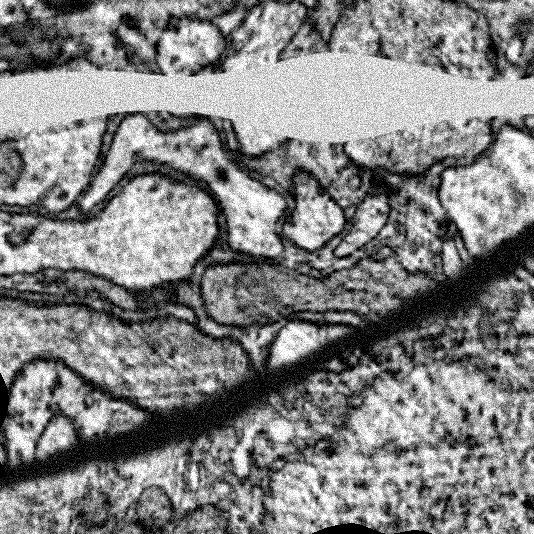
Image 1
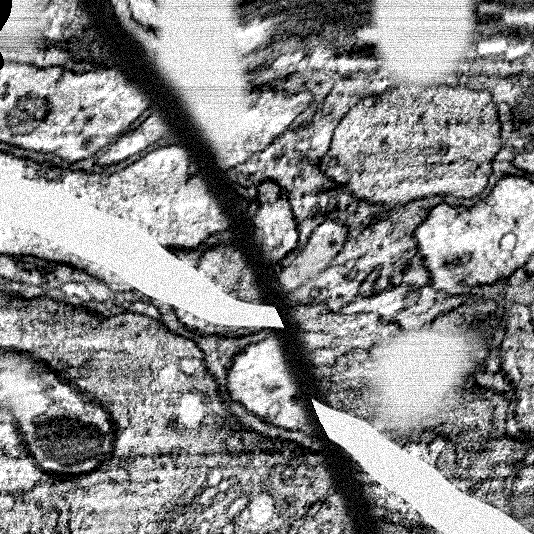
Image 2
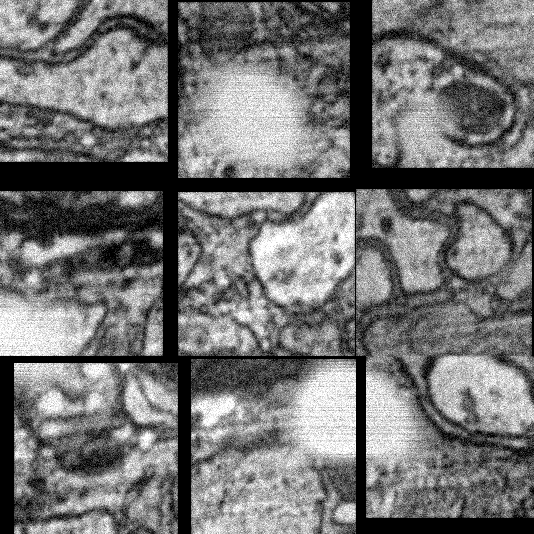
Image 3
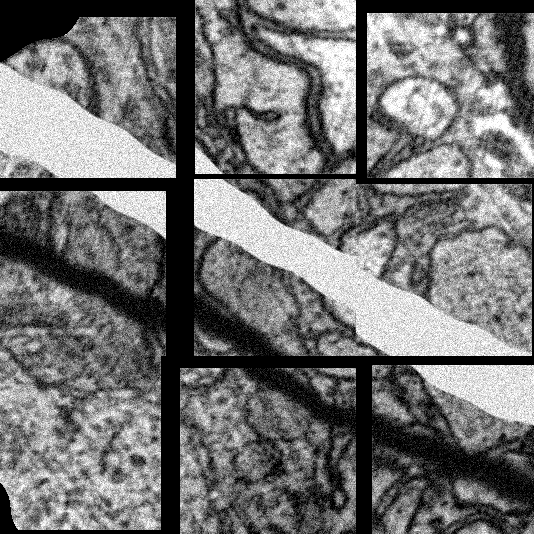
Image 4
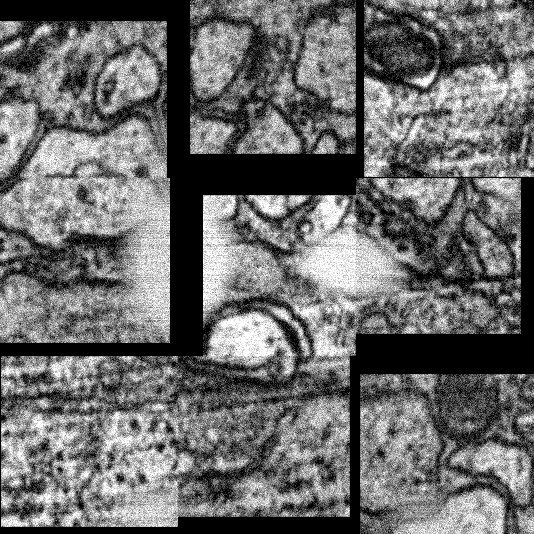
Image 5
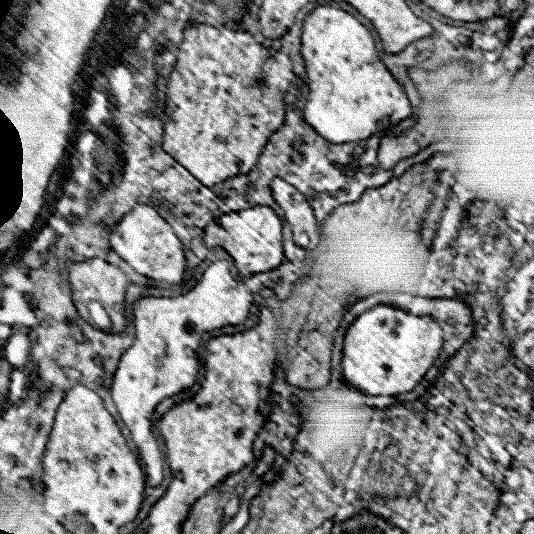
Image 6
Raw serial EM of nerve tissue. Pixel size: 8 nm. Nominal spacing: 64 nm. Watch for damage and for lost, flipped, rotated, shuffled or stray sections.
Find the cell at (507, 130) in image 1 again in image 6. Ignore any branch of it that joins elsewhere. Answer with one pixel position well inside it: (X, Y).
(352, 94)

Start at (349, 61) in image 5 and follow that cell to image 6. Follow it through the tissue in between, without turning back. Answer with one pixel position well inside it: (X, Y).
(227, 93)

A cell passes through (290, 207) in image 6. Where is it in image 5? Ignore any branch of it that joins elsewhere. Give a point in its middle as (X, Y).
(324, 218)

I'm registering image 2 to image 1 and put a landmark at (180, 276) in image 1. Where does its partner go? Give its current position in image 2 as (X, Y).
(184, 240)

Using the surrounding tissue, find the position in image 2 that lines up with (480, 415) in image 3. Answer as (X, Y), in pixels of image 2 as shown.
(279, 411)

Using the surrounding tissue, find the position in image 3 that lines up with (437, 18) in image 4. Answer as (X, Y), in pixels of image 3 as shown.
(135, 440)

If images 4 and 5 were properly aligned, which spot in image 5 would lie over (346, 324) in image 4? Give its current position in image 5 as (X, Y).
(298, 204)

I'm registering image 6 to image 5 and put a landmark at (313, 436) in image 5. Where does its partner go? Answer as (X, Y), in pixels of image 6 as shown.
(532, 316)

